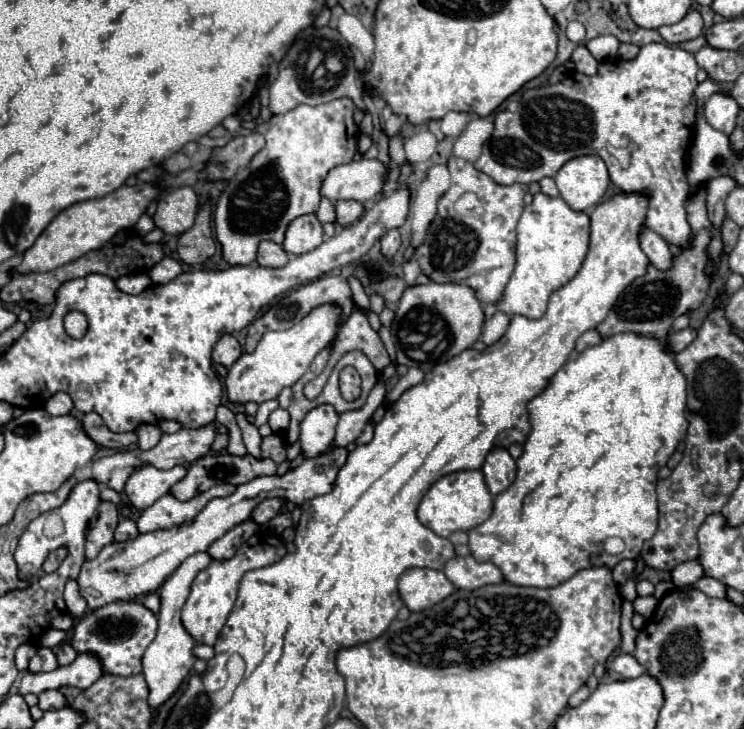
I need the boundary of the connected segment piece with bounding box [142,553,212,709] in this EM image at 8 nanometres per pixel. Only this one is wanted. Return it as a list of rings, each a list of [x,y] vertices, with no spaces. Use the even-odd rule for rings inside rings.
[[[196,553],[192,557],[188,557],[186,561],[182,561],[182,565],[166,579],[166,583],[160,587],[160,599],[162,599],[162,609],[158,613],[158,633],[154,637],[154,641],[148,645],[142,665],[144,665],[144,677],[146,683],[150,687],[150,695],[148,695],[148,705],[152,709],[156,709],[158,705],[162,705],[174,691],[176,687],[180,687],[180,683],[184,681],[184,677],[190,673],[196,657],[192,653],[194,649],[194,639],[190,637],[190,633],[182,627],[180,621],[180,609],[190,593],[192,581],[198,575],[198,571],[202,571],[204,567],[208,567],[208,563],[212,561],[212,557],[208,553]]]

